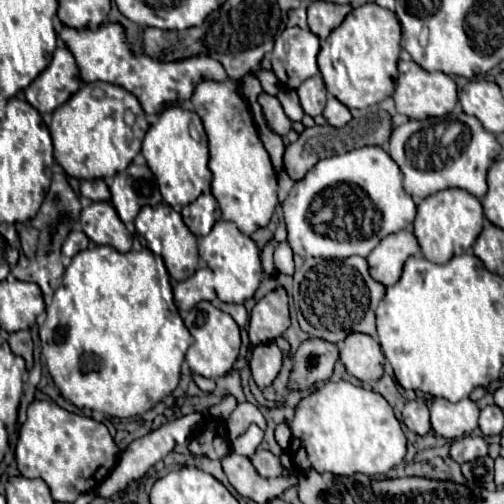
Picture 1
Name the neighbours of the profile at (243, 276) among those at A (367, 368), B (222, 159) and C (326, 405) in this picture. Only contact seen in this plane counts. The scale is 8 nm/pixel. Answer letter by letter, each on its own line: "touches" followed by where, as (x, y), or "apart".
A: apart
B: touches (235, 226)
C: apart

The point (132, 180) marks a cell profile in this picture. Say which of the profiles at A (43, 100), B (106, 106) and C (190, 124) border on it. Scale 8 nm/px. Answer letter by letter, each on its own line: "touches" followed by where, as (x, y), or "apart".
A: apart
B: touches (124, 168)
C: touches (154, 176)

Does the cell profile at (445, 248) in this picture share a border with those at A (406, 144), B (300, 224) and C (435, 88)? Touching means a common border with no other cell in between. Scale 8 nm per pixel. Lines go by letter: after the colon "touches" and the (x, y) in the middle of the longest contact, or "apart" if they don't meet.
A: touches (450, 188)
B: touches (415, 216)
C: apart

